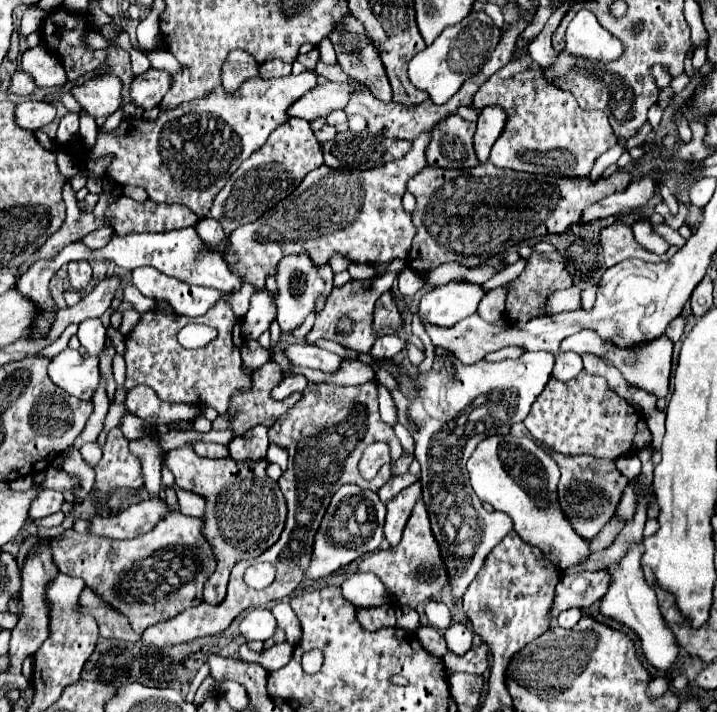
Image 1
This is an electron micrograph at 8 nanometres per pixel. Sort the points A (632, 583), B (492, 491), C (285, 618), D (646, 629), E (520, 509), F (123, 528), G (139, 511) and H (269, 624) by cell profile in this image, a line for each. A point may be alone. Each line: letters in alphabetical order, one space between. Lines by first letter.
A D
B E
C
F G
H

